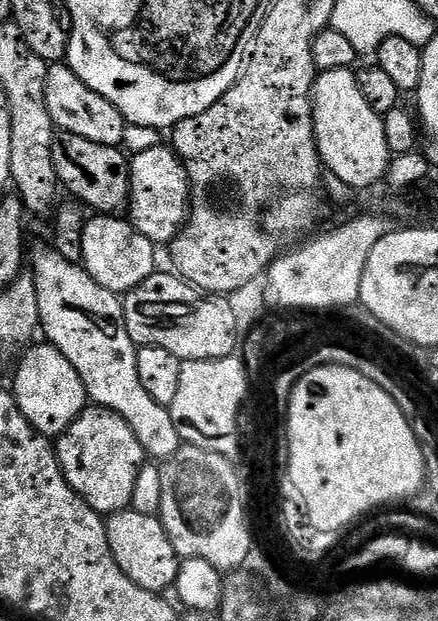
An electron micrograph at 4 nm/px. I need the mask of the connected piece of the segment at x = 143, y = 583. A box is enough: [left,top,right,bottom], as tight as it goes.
[108,510,179,594]

